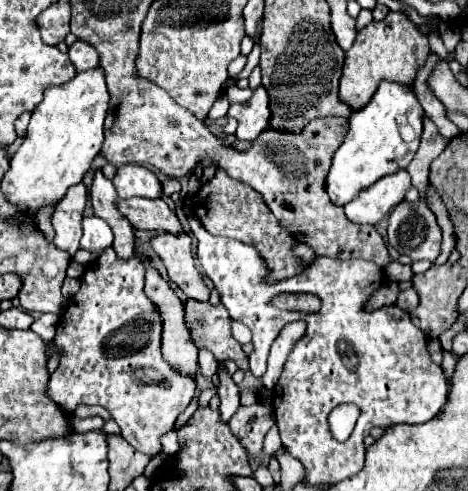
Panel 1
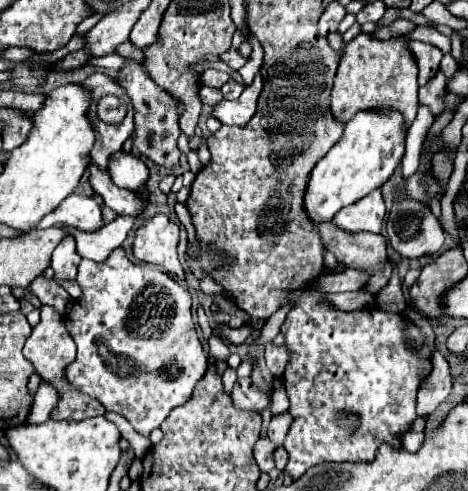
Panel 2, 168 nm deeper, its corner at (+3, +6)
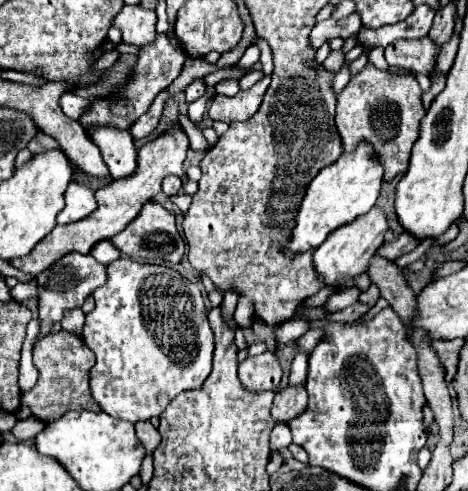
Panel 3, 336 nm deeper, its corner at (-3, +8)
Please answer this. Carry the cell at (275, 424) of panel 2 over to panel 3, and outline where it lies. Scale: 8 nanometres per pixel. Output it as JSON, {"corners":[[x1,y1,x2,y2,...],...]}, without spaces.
{"corners":[[288,386,282,392,278,392,274,398,271,408,272,420,288,424,292,418,300,416,306,410,306,406,308,406,306,388,304,386,300,386,300,388]]}

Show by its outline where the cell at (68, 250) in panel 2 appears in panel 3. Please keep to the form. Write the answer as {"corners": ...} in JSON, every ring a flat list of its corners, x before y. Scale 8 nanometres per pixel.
{"corners":[[70,252,56,260,50,268,46,268,38,276,38,286,40,286,40,320,42,320,42,334,46,336,50,332,52,322,60,322,64,310,82,306,84,298,92,294,94,288,106,282,106,272,100,262,96,262,90,254,80,254,80,252]]}

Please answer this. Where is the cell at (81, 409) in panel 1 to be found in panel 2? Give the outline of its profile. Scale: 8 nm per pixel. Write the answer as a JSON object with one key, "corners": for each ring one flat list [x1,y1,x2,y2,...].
{"corners":[[106,412,106,418,118,426,118,430,122,432,122,436,130,442,130,446,132,446,136,458,142,458,142,456,146,454,146,450,150,448,152,442,150,442,146,436,138,434,138,432,136,432,136,430,122,418,122,416,118,416,118,414,114,414,114,412]]}

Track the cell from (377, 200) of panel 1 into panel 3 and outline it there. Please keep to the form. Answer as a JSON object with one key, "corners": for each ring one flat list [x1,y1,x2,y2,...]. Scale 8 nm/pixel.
{"corners":[[380,206,372,208,368,214,360,216,358,220,352,220,352,224,344,224,340,228,336,228,336,232,332,232,324,240,324,244,320,244,320,248,316,248,316,252,314,252,314,266,316,266,318,274,324,276,326,286,350,288,352,286,350,278,360,272,366,272,372,254,384,242,386,230,388,230,388,216]]}

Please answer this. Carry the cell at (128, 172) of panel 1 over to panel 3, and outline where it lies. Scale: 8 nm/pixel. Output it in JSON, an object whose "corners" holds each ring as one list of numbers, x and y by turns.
{"corners":[[92,128,88,132,92,140,96,140,96,146,100,146,100,152,104,156,104,162,108,164,112,178,128,178,132,172,136,172,138,164,138,150,134,146,134,138,128,130,118,128]]}

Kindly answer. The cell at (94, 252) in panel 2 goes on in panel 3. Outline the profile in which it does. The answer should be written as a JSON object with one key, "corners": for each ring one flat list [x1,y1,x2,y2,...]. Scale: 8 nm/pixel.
{"corners":[[102,240,100,244,96,244,90,252,100,264,110,264,112,260,118,260,122,254,118,252,118,248,114,248,114,244,110,240]]}

